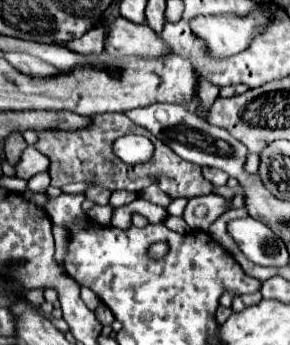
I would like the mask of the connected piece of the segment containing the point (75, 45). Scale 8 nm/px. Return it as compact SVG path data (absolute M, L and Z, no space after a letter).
M99 24L91 32L87 32L83 38L75 38L75 42L67 44L67 48L77 54L83 54L83 56L101 54L105 50L105 34L107 34L105 26Z

